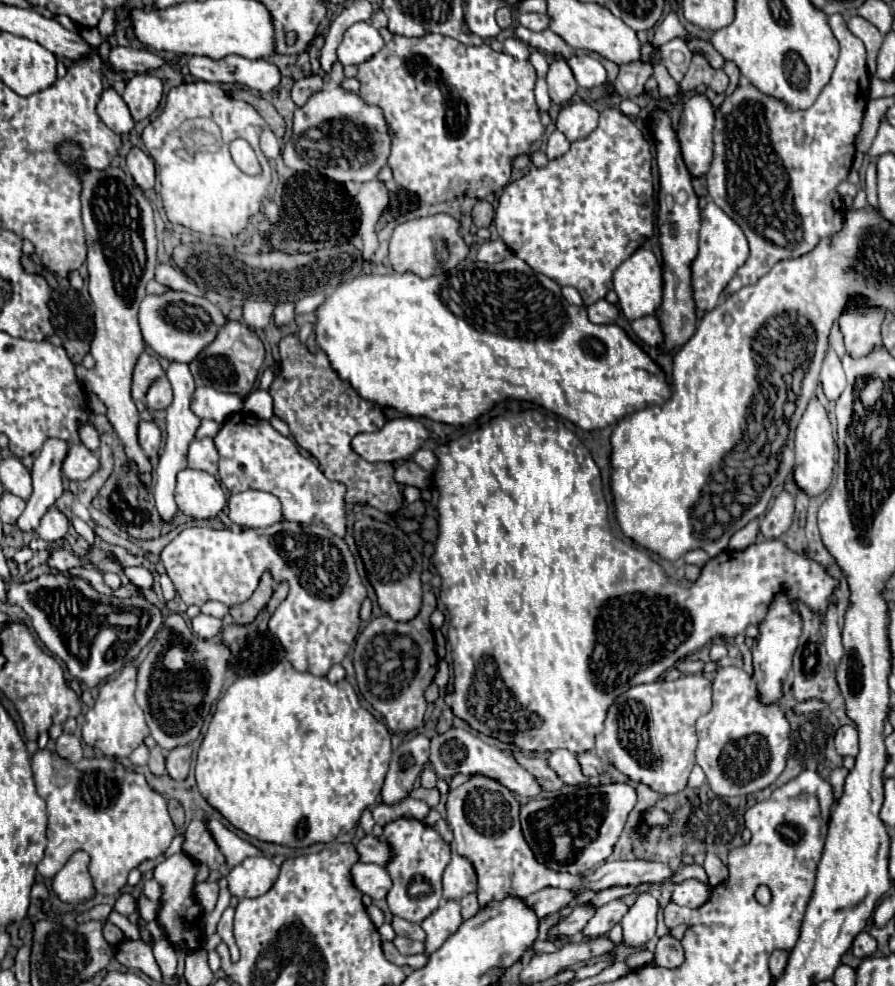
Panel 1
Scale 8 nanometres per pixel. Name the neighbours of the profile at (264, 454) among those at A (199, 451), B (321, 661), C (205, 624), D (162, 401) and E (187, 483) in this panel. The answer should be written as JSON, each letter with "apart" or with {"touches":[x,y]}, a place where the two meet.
{"A":{"touches":[218,456]},"B":{"touches":[314,524]},"C":"apart","D":"apart","E":{"touches":[219,480]}}

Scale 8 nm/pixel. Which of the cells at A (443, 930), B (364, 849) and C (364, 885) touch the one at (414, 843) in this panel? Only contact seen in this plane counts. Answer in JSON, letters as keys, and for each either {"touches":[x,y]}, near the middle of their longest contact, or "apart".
{"A":{"touches":[432,911]},"B":{"touches":[389,849]},"C":{"touches":[391,881]}}

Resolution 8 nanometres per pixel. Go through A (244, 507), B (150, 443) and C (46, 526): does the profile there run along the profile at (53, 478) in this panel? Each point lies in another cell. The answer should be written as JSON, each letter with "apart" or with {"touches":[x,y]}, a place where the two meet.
{"A":"apart","B":"apart","C":{"touches":[43,516]}}

